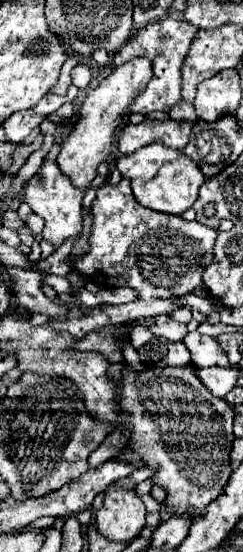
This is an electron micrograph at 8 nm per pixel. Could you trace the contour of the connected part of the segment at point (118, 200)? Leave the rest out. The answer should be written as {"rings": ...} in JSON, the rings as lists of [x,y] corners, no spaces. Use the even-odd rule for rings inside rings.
{"rings":[[[122,179],[118,185],[100,185],[96,189],[96,199],[92,201],[90,211],[94,223],[88,239],[88,251],[74,261],[74,269],[88,281],[96,283],[102,289],[130,287],[138,291],[138,299],[182,297],[186,293],[192,293],[196,285],[202,285],[202,271],[208,263],[212,263],[212,247],[218,235],[216,229],[198,221],[186,221],[180,215],[164,215],[138,205],[128,179]]]}

